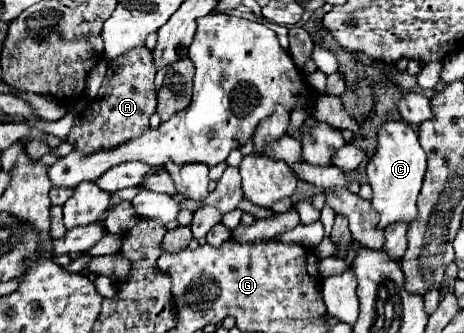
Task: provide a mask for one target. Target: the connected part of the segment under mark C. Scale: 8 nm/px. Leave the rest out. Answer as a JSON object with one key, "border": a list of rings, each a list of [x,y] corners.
{"border":[[[390,121],[378,133],[378,149],[368,161],[366,173],[372,187],[372,209],[380,215],[380,229],[386,229],[392,223],[412,223],[418,215],[416,199],[422,187],[426,171],[426,153],[418,143],[418,135],[404,121]]]}

